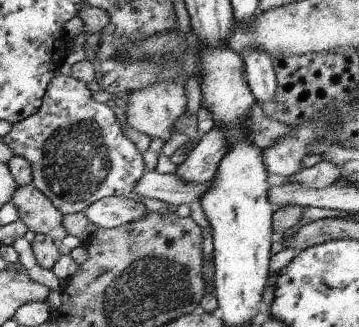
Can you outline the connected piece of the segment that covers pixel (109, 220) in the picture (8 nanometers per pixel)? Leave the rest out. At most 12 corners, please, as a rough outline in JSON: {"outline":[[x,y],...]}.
{"outline":[[101,198],[84,209],[96,228],[140,220],[148,210],[132,199]]}

